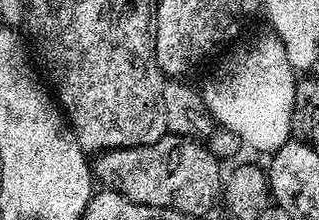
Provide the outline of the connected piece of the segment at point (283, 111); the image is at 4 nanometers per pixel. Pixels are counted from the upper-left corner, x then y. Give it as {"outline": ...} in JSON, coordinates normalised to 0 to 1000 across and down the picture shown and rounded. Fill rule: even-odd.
{"outline":[[[834,155],[834,173],[812,177],[784,227],[699,286],[624,409],[624,445],[652,532],[658,518],[683,577],[734,609],[771,668],[853,691],[909,641],[912,509],[937,355],[900,273],[890,200],[865,155]]]}

